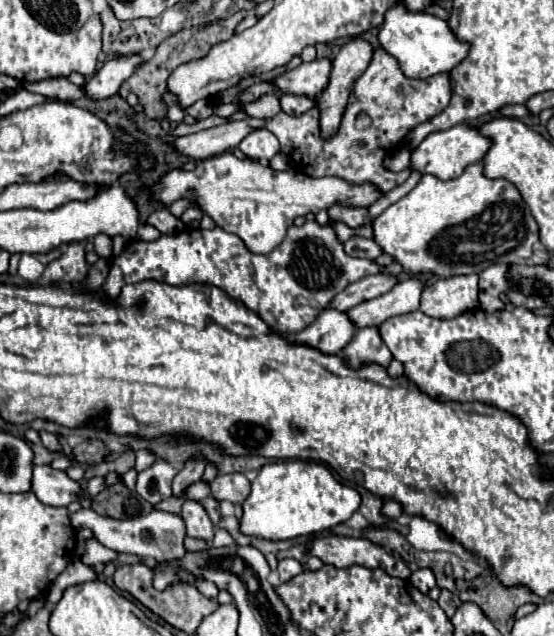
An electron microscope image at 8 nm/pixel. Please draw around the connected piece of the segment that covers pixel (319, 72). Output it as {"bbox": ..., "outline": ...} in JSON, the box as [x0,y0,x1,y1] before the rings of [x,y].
{"bbox":[271,58,331,98],"outline":[[[321,58],[313,62],[303,62],[301,66],[287,70],[285,74],[271,80],[271,84],[281,94],[297,94],[313,98],[327,86],[329,72],[331,72],[331,62],[327,58]]]}

